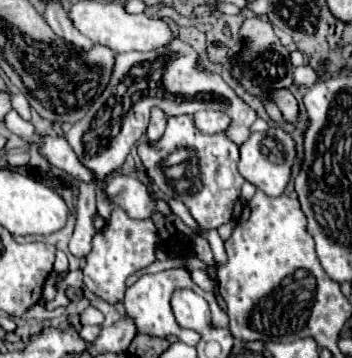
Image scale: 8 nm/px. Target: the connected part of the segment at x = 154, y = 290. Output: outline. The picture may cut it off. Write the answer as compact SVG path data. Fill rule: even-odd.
M174 268L174 270L166 270L166 272L158 272L158 274L150 274L150 276L140 276L130 288L126 288L126 298L124 298L124 306L126 306L126 314L132 316L136 320L136 328L142 334L148 336L168 336L168 334L184 334L184 330L176 324L172 308L170 308L170 296L176 288L192 288L196 294L200 294L202 298L206 298L206 302L210 304L212 310L212 318L214 324L220 322L220 318L226 318L226 312L218 306L216 296L212 292L204 292L202 288L198 288L192 280L190 274L182 268ZM218 318L218 320L216 320Z

